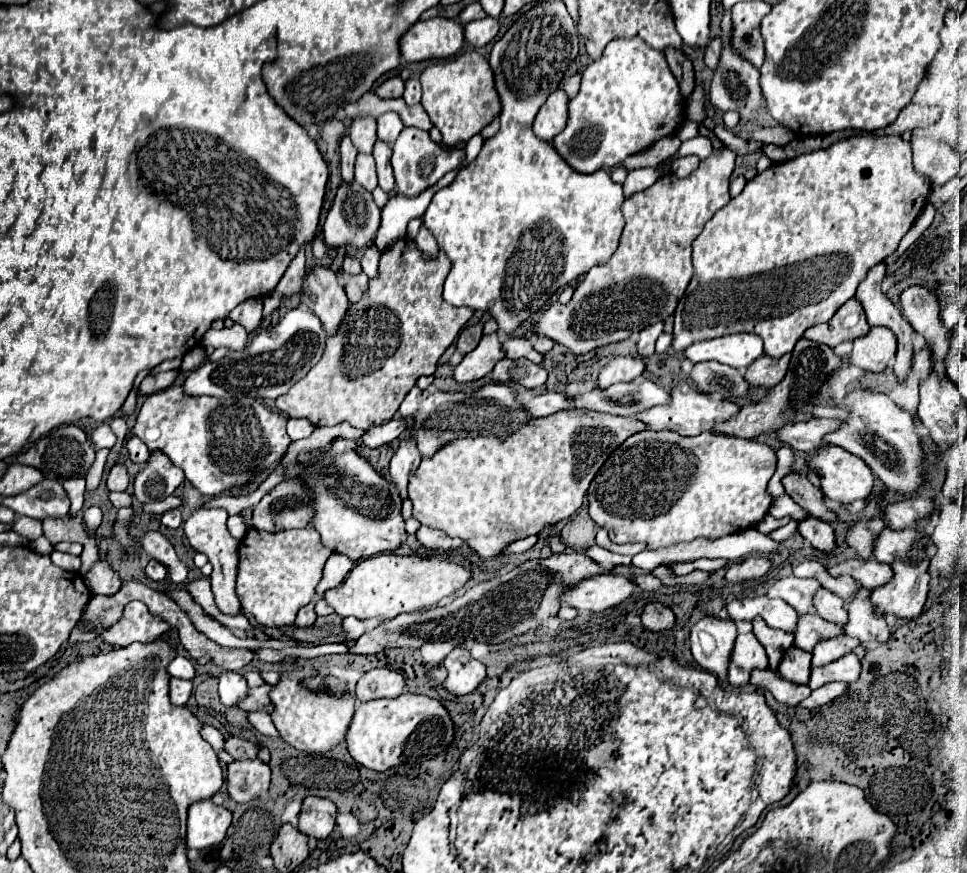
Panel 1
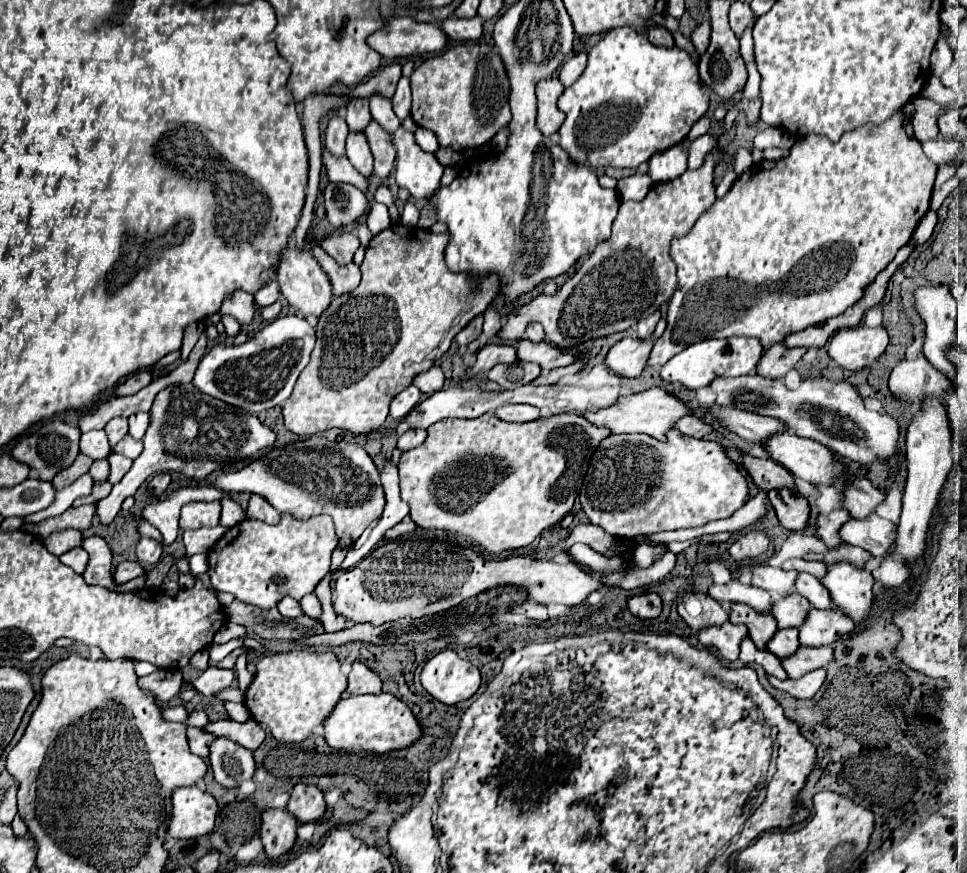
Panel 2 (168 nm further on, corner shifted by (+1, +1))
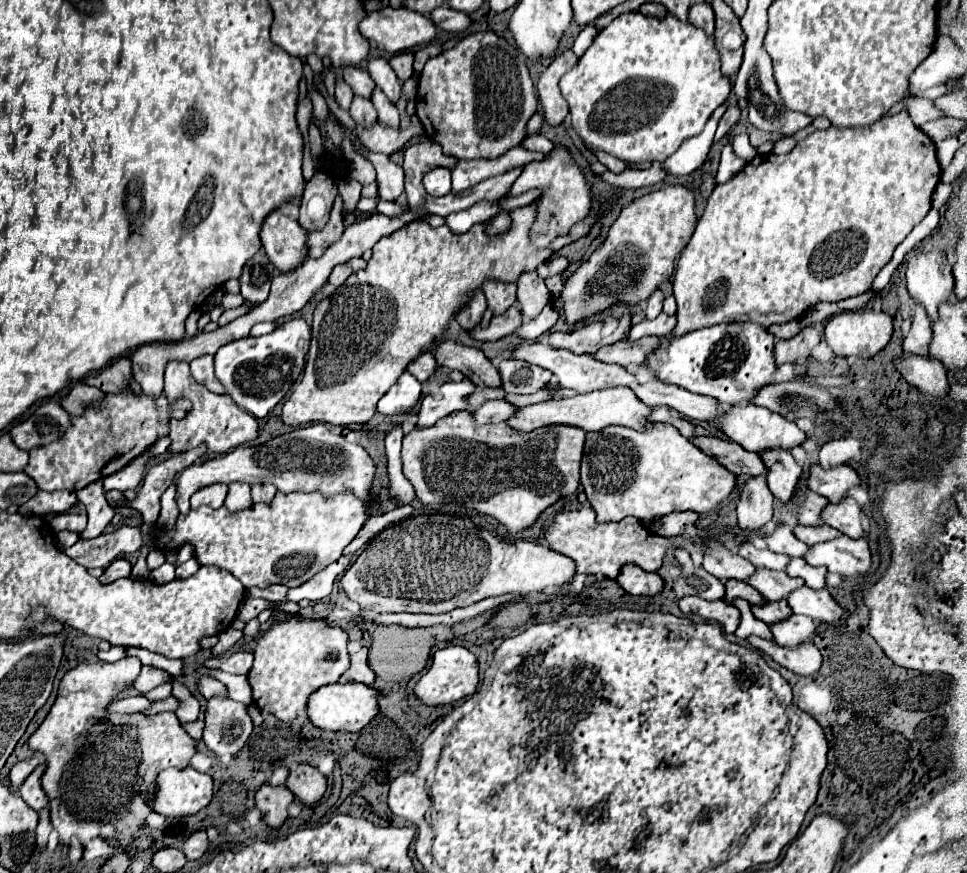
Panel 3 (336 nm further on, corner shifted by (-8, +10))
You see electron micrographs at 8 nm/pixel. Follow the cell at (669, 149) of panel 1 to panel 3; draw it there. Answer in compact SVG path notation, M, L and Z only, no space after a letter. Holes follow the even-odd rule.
M586 146L590 152L594 152L596 154L596 158L610 170L610 172L624 172L626 170L626 162L622 162L622 160L618 160L618 158L614 158L614 156L610 156L610 154L606 154L606 152L602 152L602 150L596 150L596 148L592 148L592 146Z

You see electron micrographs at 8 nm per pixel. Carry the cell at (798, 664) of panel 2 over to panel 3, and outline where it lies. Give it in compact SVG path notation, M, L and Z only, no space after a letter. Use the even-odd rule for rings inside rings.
M790 614L788 618L774 622L770 632L778 644L798 644L798 640L808 640L816 632L816 624L808 616Z

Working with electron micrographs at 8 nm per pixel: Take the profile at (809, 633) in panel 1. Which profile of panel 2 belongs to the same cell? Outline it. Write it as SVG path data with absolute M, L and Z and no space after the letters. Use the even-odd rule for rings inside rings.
M799 593L777 599L773 605L773 617L777 619L779 629L799 629L805 623L809 611L809 601L805 601L805 597L801 597Z

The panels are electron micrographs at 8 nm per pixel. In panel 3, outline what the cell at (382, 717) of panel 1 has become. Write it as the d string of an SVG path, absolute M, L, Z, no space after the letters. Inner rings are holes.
M356 682L328 684L310 694L306 712L308 712L308 720L320 730L336 732L344 728L346 732L358 732L364 726L368 726L370 720L378 714L378 692L372 686L356 684Z

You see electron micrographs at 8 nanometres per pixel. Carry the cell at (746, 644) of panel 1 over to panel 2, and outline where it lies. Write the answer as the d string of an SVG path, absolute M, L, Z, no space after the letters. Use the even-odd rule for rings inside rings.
M725 623L723 629L705 629L705 633L697 635L699 641L707 647L717 649L717 653L733 663L739 659L739 651L741 651L741 641L749 637L749 631L745 629L745 625L733 625L733 623Z

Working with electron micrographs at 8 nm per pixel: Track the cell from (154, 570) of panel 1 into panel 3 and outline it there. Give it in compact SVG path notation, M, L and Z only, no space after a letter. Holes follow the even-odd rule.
M116 558L116 560L104 570L104 574L102 574L98 580L100 580L100 584L110 584L110 582L114 582L114 580L118 580L118 578L128 578L130 572L132 572L130 562L128 562L128 560L122 560L122 558Z

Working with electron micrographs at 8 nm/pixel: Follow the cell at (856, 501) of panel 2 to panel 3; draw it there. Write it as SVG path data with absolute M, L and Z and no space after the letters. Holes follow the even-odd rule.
M812 464L810 476L806 480L806 486L810 490L828 498L830 502L842 500L842 496L846 496L846 492L856 484L860 484L860 478L856 470L846 464L834 466L830 470L824 470L820 464Z

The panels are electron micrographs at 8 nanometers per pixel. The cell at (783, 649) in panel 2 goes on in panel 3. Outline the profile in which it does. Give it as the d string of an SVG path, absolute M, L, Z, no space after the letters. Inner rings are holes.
M776 600L776 602L766 602L766 604L754 604L752 614L758 620L770 624L770 620L782 620L782 616L790 616L790 608L786 600Z

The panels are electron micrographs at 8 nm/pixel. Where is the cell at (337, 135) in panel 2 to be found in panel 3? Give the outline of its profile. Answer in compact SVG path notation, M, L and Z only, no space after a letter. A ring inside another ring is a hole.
M336 80L336 90L334 90L334 96L336 96L336 102L340 104L340 108L348 110L348 108L350 108L350 100L352 100L354 92L350 90L350 86L348 86L344 80Z

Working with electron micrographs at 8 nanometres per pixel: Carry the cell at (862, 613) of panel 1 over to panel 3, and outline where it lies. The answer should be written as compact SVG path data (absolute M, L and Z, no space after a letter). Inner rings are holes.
M838 536L834 540L810 546L804 560L812 566L826 566L830 572L846 578L866 574L872 564L866 538L854 540L848 536Z

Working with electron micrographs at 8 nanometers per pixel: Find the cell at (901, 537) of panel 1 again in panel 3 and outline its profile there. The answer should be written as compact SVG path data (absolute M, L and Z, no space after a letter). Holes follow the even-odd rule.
M844 496L838 504L826 504L820 520L850 538L864 536L864 528L860 524L860 506L850 496Z

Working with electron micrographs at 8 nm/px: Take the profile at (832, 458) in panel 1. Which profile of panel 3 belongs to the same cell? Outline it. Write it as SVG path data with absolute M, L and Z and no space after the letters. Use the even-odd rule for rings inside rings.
M742 404L742 406L728 408L726 412L722 412L722 416L718 416L714 420L714 426L724 436L728 436L728 440L736 442L738 446L742 446L750 452L760 452L760 450L766 450L766 448L786 448L786 450L790 450L794 444L806 440L806 434L794 422L788 422L786 418L782 418L782 416L762 408L762 406L754 406L754 404Z

